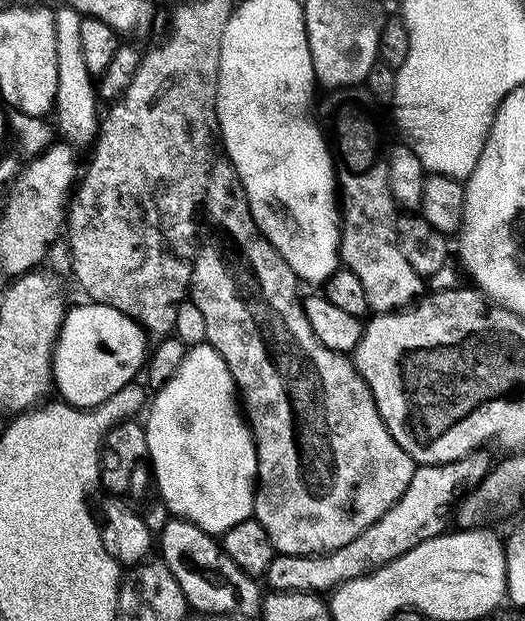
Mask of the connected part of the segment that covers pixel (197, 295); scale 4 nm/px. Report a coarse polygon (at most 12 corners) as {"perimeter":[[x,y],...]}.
{"perimeter":[[214,163],[191,299],[274,553],[319,556],[414,462]]}

